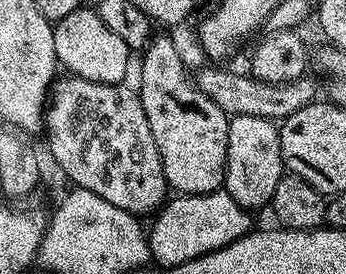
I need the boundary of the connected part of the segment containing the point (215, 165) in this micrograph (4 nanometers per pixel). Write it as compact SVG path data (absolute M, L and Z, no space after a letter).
M155 34L141 52L142 76L136 90L160 153L164 177L178 195L202 195L219 190L226 182L228 125L230 119L186 72L178 47L166 35Z

